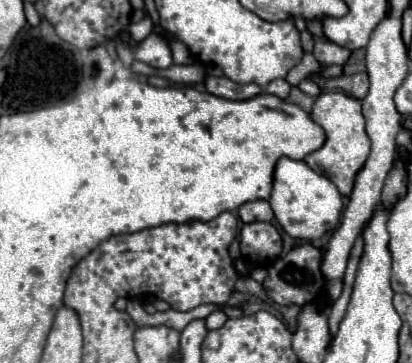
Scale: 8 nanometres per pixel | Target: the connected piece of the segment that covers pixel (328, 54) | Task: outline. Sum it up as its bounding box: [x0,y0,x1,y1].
[312,37,350,65]

